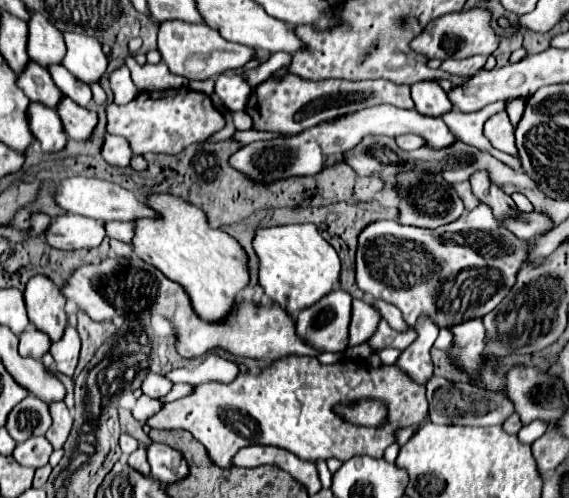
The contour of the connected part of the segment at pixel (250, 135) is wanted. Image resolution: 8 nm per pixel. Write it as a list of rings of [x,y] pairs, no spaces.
[[[248,130],[248,132],[236,132],[234,138],[242,144],[250,144],[256,140],[274,140],[274,138],[284,138],[288,134],[272,134],[272,132],[260,132],[260,130]]]

